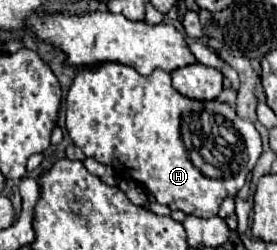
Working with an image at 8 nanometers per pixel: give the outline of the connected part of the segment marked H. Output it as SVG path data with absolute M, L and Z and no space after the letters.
M109 62L105 66L99 66L95 70L79 70L77 72L77 78L73 80L73 86L69 90L69 96L67 96L67 120L65 120L65 126L67 126L67 132L71 136L71 140L85 152L85 156L91 156L95 158L99 164L105 164L105 166L111 166L115 170L115 174L119 174L117 178L125 178L125 180L133 180L137 184L141 184L149 194L155 196L155 200L163 206L169 206L171 210L181 210L189 216L199 216L199 218L211 218L219 212L219 206L225 198L235 198L235 194L243 188L245 180L247 180L247 174L255 168L259 156L261 156L261 136L257 132L257 128L249 122L249 120L243 120L239 118L231 106L219 102L219 100L213 100L213 102L199 102L199 100L191 100L183 94L179 94L173 86L171 86L171 76L169 72L157 68L153 70L151 76L135 76L135 70L129 68L129 66L123 66L123 64L115 64L115 62Z

